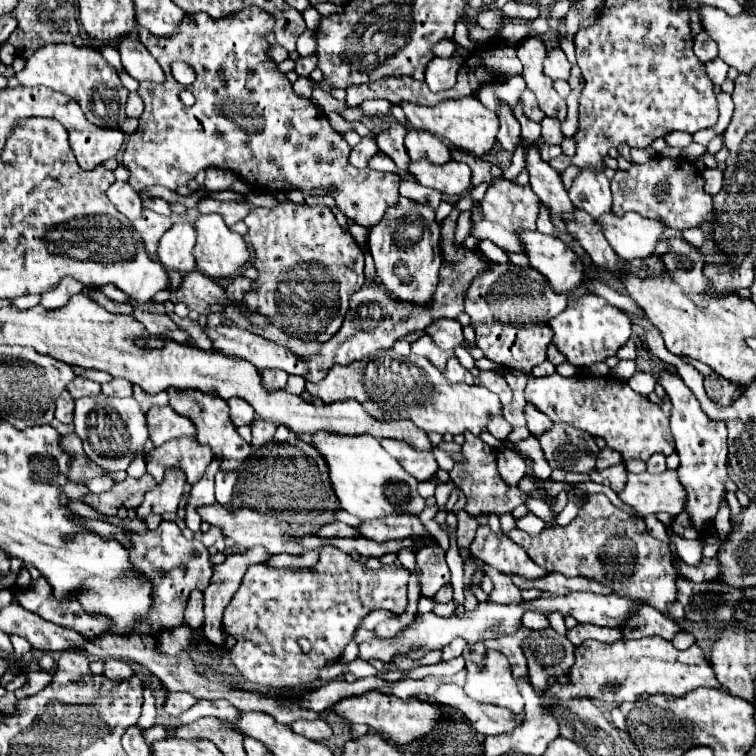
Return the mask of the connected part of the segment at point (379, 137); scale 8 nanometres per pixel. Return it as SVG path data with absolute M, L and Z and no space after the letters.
M392 123L388 129L376 133L376 145L380 147L380 151L384 151L402 171L406 171L406 163L410 163L404 147L404 135L406 127L402 123Z

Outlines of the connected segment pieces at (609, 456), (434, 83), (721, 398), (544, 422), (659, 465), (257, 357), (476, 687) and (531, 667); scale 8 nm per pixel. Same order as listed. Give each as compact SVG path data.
M604 447L604 449L596 455L596 469L598 469L598 471L600 471L600 469L608 469L608 467L618 465L618 463L622 463L622 457L618 455L618 451L614 451L614 449L610 449L610 447Z
M434 57L426 69L426 83L430 91L444 91L454 87L460 67L462 67L462 61L454 57L448 57L448 59Z
M716 373L704 377L704 387L706 387L708 397L710 397L714 403L718 403L718 405L730 405L730 403L736 401L738 395L746 389L746 387L740 387L740 385L730 383L728 379L722 379L722 377L716 375Z
M526 403L526 407L524 407L524 417L526 417L528 429L532 431L532 435L538 435L538 433L546 431L546 429L552 425L552 421L550 421L542 411L538 411L532 403Z
M654 453L648 461L646 461L646 471L648 473L662 473L666 469L666 461L662 453Z
M218 325L214 329L204 327L204 333L212 341L212 349L222 351L230 359L246 359L260 371L276 367L276 369L284 369L290 375L306 373L306 367L302 367L302 363L298 363L298 359L290 355L284 347L268 339L262 339L254 333L226 325Z
M478 641L474 645L468 645L464 649L462 657L466 661L466 671L468 671L466 685L464 685L464 691L466 691L468 697L472 697L476 701L484 701L484 703L496 703L498 707L506 707L512 713L522 713L524 711L524 701L522 701L522 695L518 693L518 685L512 677L510 663L502 653L486 649L484 643Z
M554 629L532 631L522 643L528 661L528 675L534 689L546 687L550 677L562 679L574 663L574 645Z

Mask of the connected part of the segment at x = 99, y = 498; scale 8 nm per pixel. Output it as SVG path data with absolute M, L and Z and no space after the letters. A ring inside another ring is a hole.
M145 473L141 478L136 479L132 477L126 477L124 481L120 483L114 483L108 491L104 493L88 493L82 501L86 505L90 505L92 509L100 511L102 515L116 515L118 513L118 507L122 507L124 499L134 495L134 493L145 493L153 489L157 485L154 478Z

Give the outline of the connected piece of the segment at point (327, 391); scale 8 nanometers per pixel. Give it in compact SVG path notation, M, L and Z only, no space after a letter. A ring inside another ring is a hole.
M420 355L392 361L362 359L346 367L334 367L322 383L308 383L306 391L312 399L320 399L324 405L356 399L376 419L410 419L422 431L436 431L440 435L460 435L464 431L480 435L486 425L486 415L502 413L502 403L492 391L478 385L450 383L428 359Z

